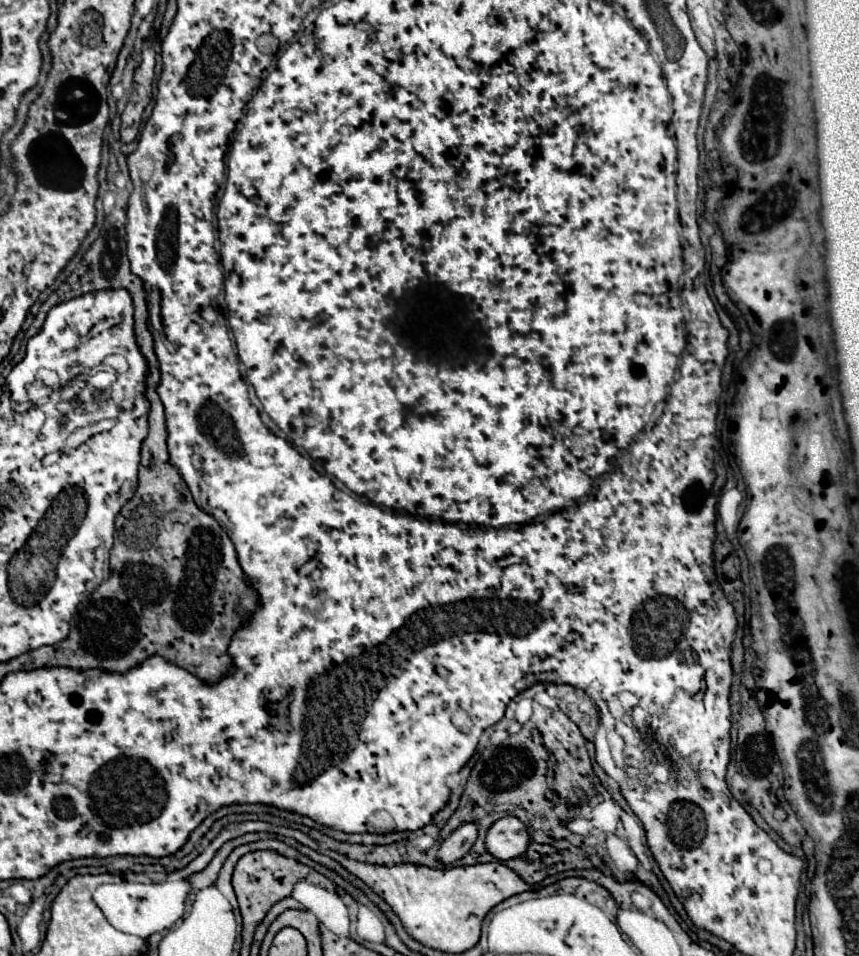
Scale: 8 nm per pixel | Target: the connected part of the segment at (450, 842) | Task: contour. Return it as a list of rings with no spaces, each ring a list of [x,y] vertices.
[[[466,822],[462,826],[458,826],[440,846],[438,850],[438,860],[444,864],[452,864],[456,860],[460,860],[464,854],[468,854],[468,850],[474,846],[478,838],[478,826],[474,822]]]

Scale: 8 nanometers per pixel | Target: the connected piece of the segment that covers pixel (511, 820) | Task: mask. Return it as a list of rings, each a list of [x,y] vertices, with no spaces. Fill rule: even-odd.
[[[504,816],[494,822],[486,834],[486,850],[498,860],[518,858],[528,850],[528,828],[516,816]]]

